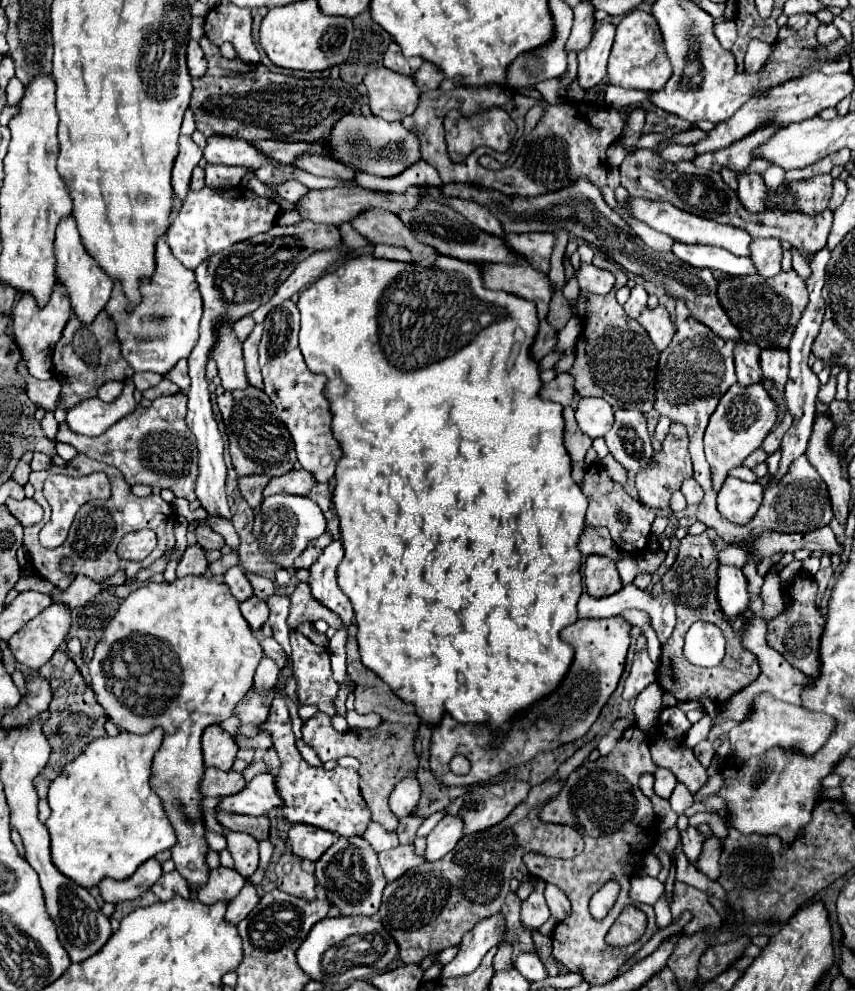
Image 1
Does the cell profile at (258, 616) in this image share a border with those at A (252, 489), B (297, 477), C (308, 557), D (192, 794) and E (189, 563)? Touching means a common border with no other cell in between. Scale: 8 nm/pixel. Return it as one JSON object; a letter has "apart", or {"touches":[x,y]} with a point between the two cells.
{"A":"apart","B":"apart","C":"apart","D":{"touches":[246,620]},"E":"apart"}

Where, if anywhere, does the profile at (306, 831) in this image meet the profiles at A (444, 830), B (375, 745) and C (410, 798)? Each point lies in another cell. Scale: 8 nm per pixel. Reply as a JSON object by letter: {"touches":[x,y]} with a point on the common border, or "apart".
{"A":"apart","B":"apart","C":"apart"}

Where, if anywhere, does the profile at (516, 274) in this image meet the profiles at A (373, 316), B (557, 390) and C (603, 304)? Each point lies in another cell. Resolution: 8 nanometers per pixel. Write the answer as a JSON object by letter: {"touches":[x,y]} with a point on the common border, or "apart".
{"A":{"touches":[509,292]},"B":"apart","C":"apart"}

